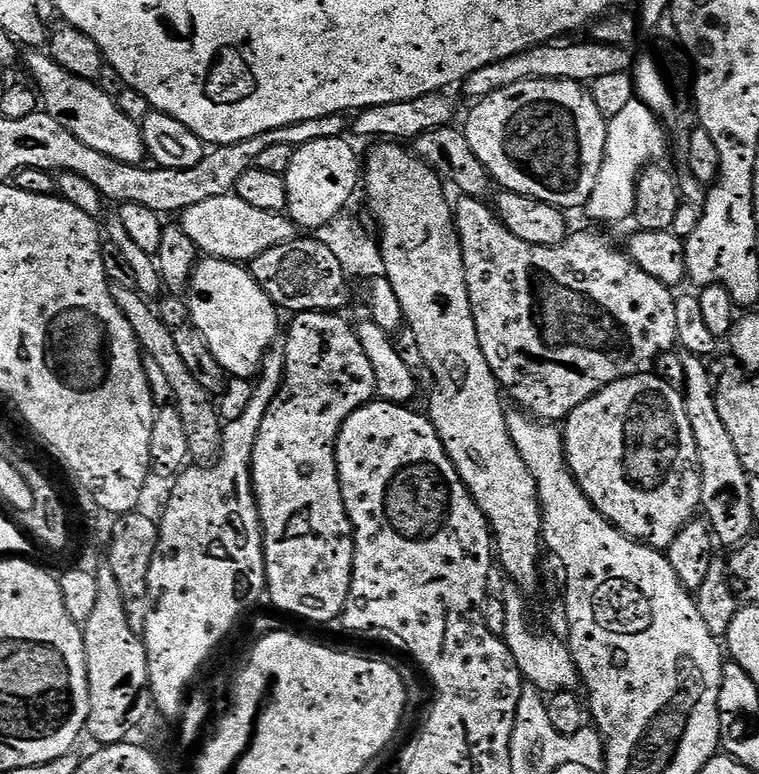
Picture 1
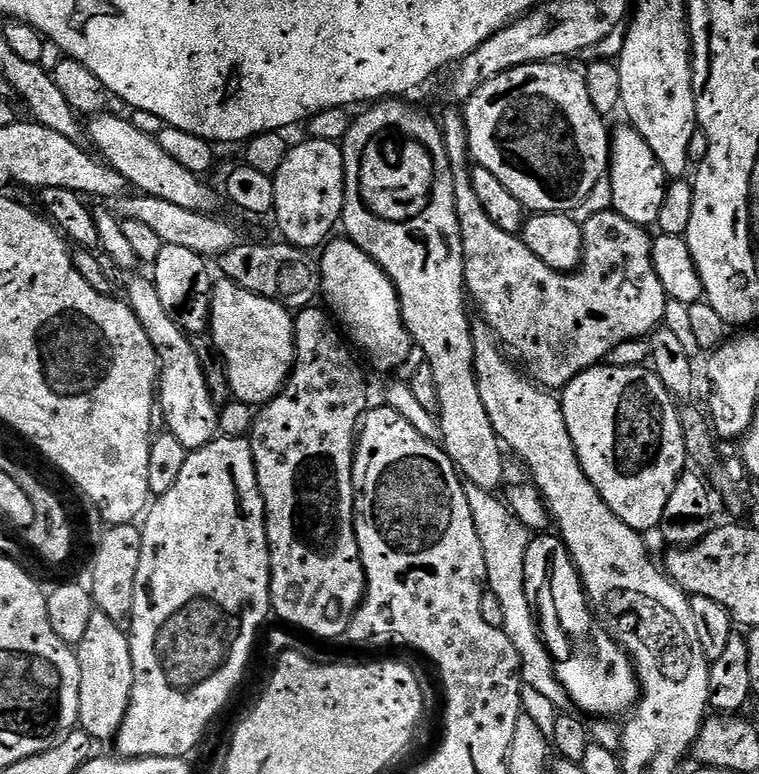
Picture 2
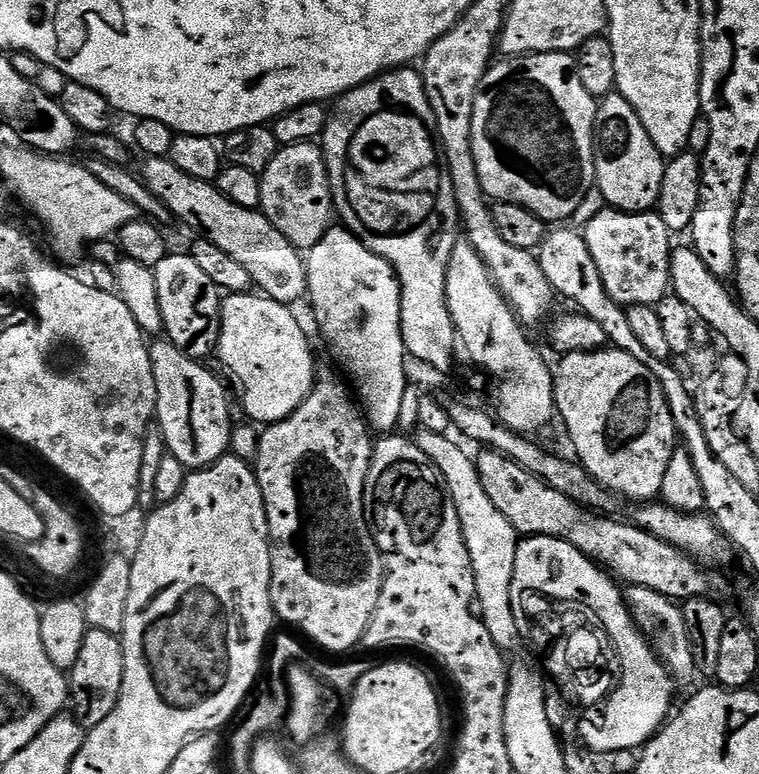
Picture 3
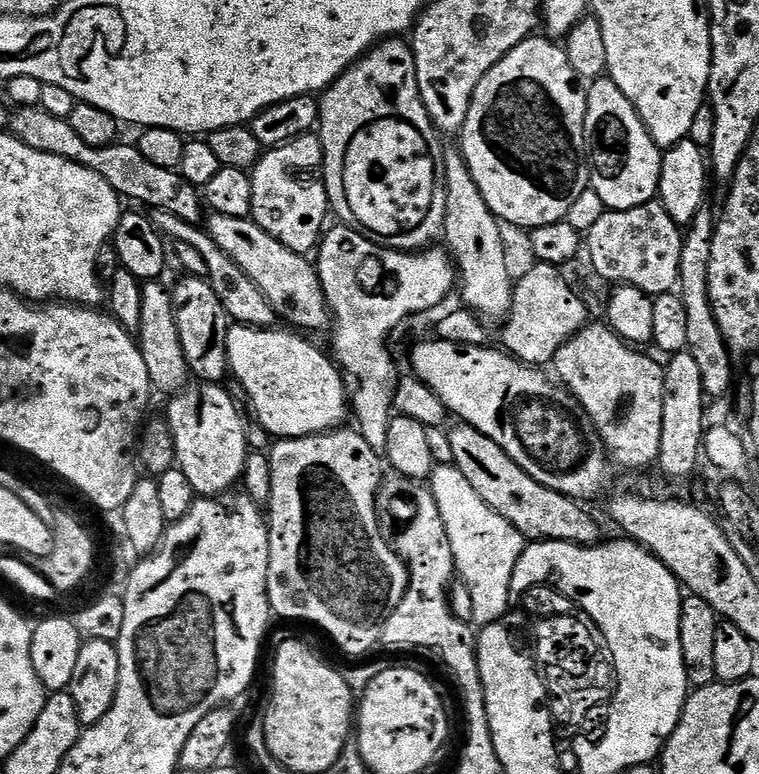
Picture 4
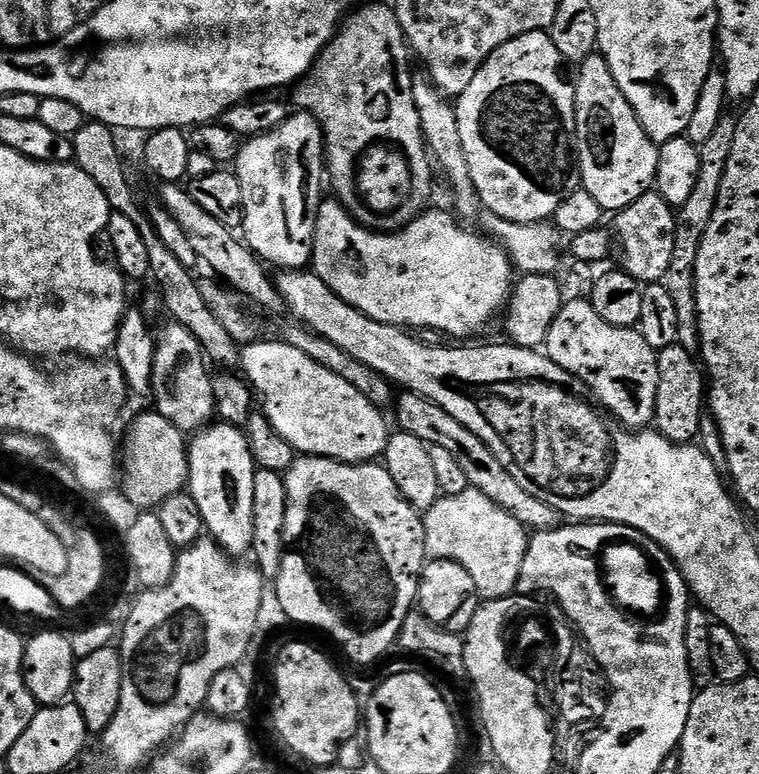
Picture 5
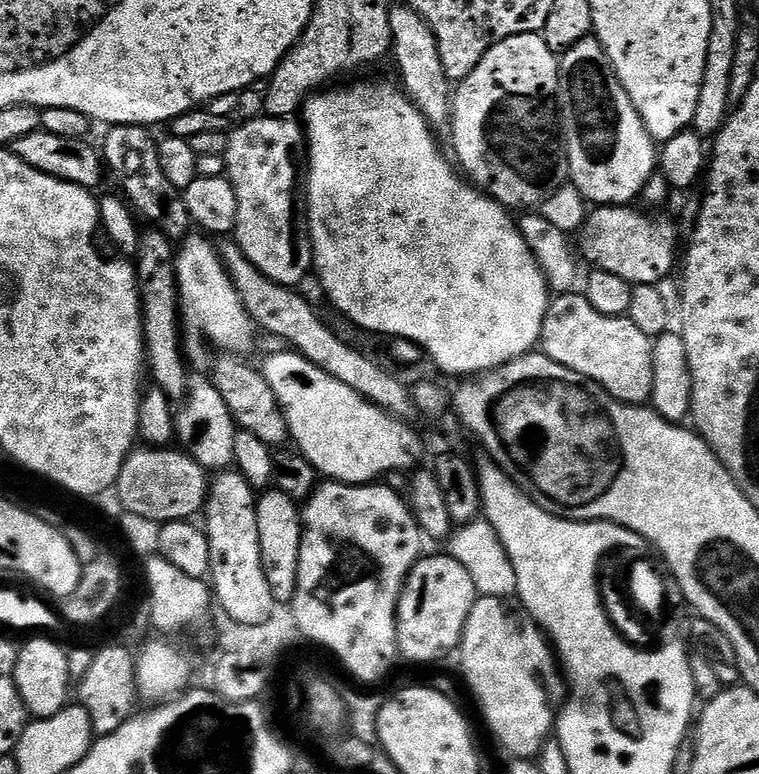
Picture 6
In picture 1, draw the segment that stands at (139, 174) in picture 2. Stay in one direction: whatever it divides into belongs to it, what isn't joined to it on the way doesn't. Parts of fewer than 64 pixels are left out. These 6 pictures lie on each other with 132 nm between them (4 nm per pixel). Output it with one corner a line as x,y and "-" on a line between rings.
32,50
27,56
28,72
33,80
31,83
42,97
43,111
62,122
62,126
66,126
66,130
70,130
70,134
74,134
78,142
86,142
86,146
98,150
98,154
110,154
110,158
118,158
118,162
138,165
145,163
144,133
141,125
126,118
126,114
118,110
115,99
99,88
99,83
70,74
65,68
58,66
58,62
54,62
47,51

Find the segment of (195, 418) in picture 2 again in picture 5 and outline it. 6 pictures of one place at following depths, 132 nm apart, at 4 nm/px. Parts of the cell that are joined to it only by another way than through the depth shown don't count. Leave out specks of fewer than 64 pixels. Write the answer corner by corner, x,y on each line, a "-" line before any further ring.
213,422
191,437
187,450
189,478
186,491
192,495
194,502
198,502
198,510
202,510
207,535
233,557
247,557
254,538
254,478
258,469
250,454
245,429
235,428
227,422

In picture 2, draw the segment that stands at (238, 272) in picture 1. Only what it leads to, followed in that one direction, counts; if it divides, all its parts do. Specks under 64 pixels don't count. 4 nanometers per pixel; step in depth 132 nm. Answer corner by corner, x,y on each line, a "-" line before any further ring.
221,279
212,289
211,336
228,363
228,386
235,399
263,406
279,396
296,362
296,329
289,309

